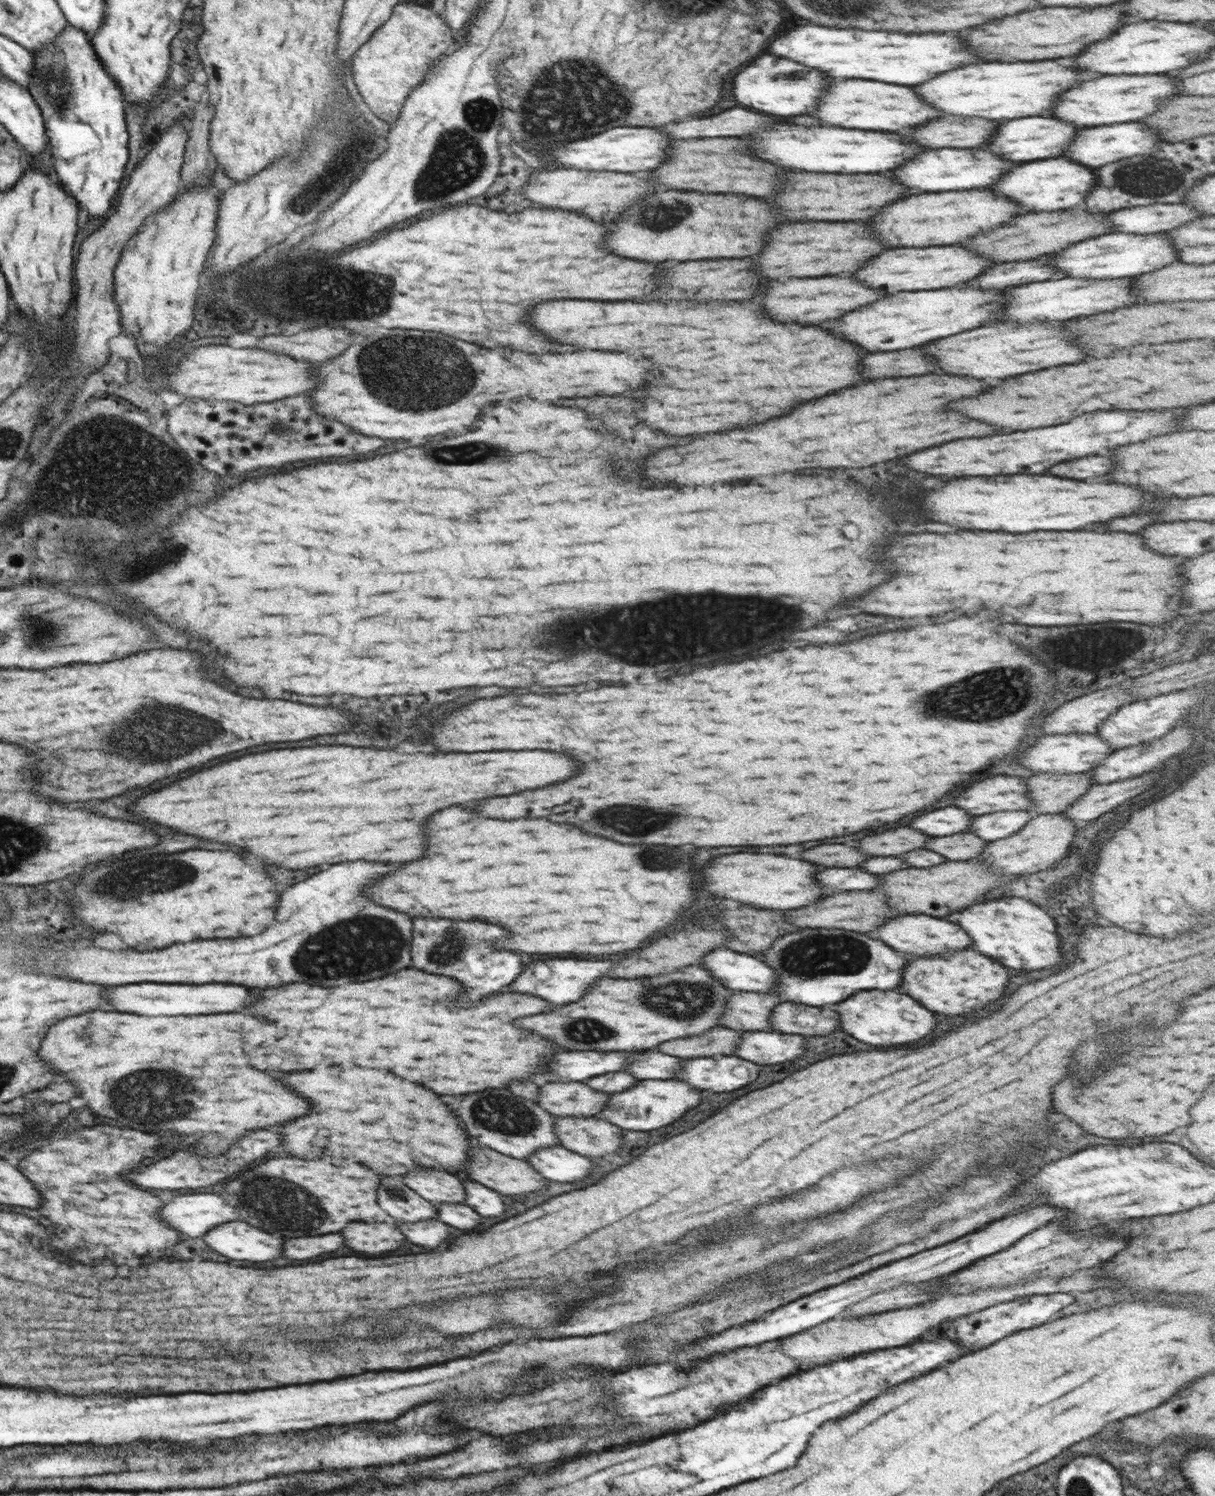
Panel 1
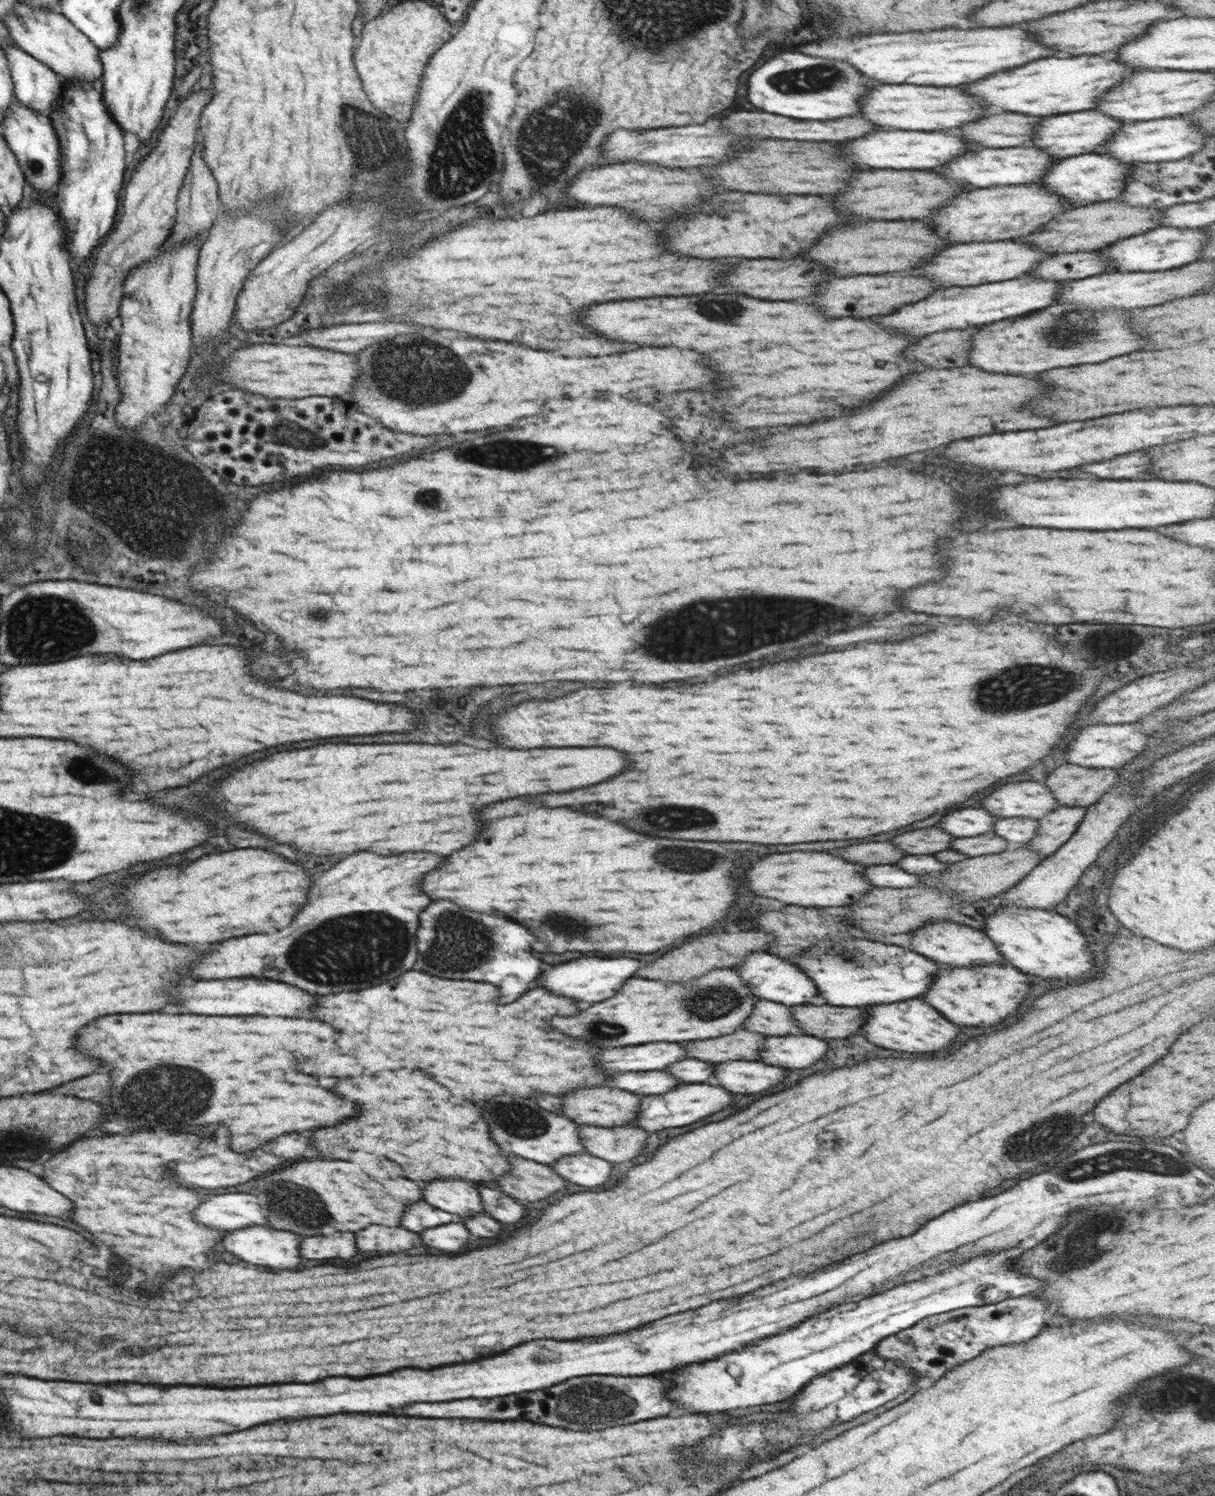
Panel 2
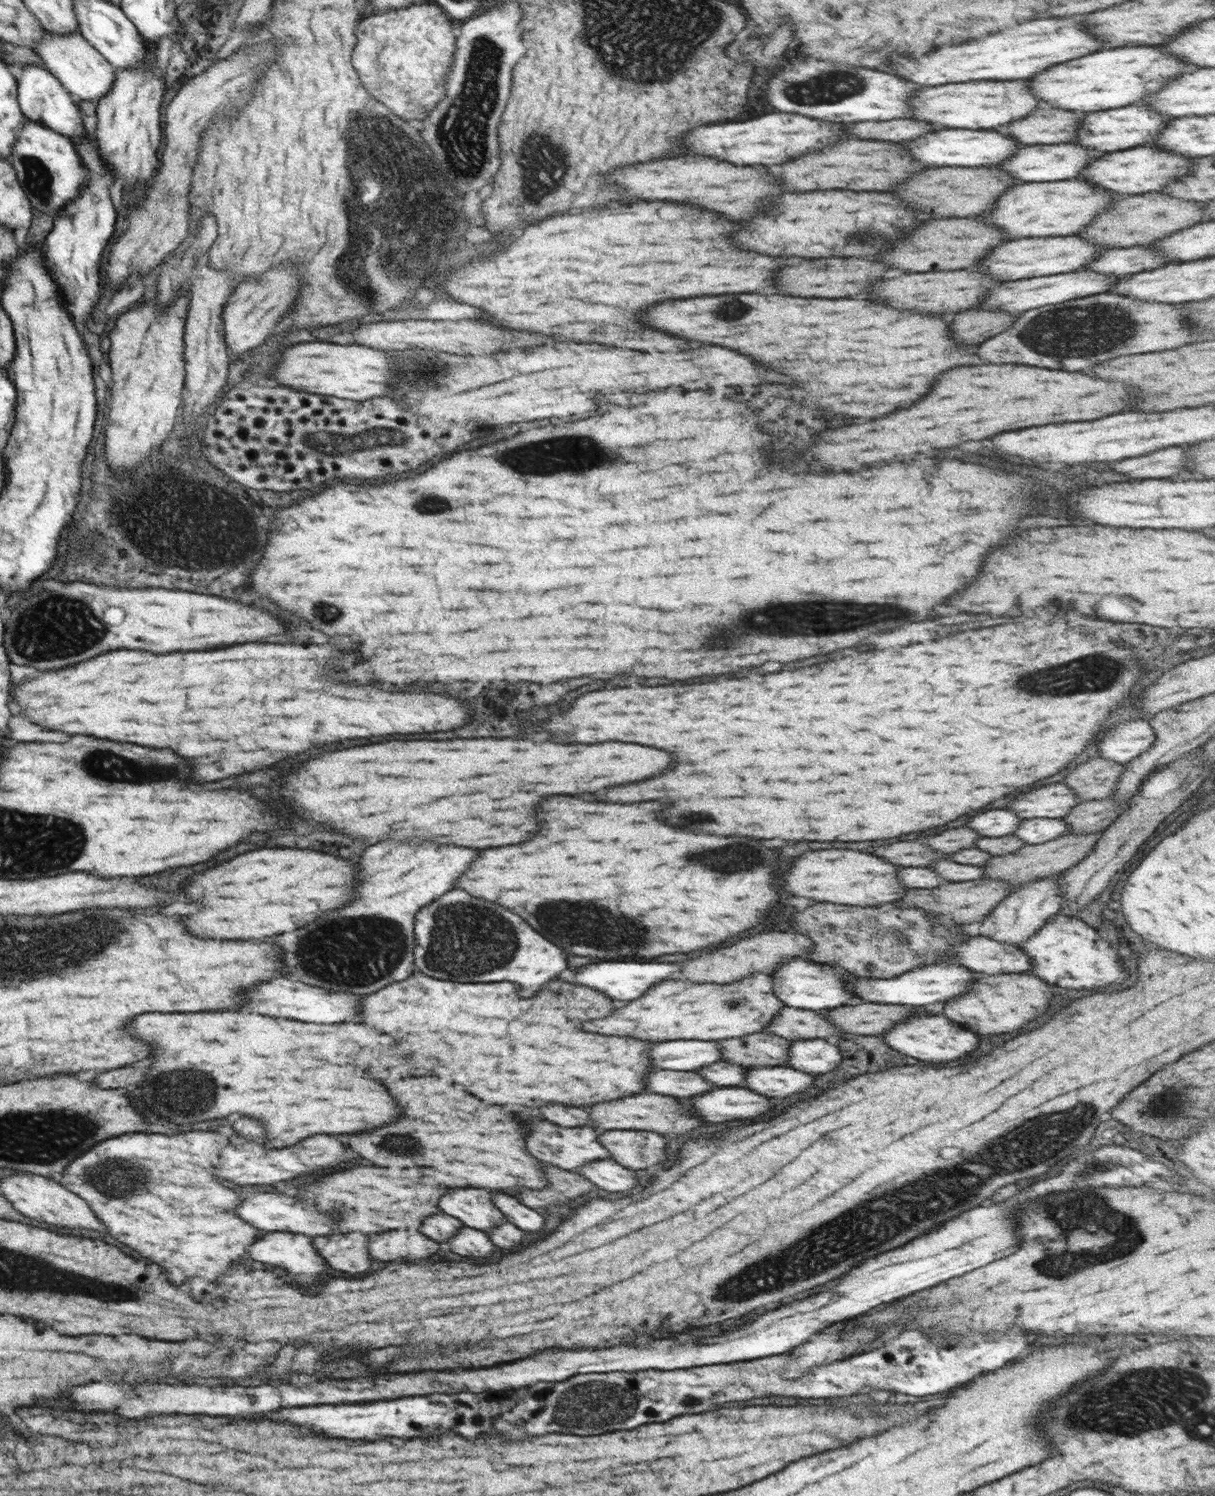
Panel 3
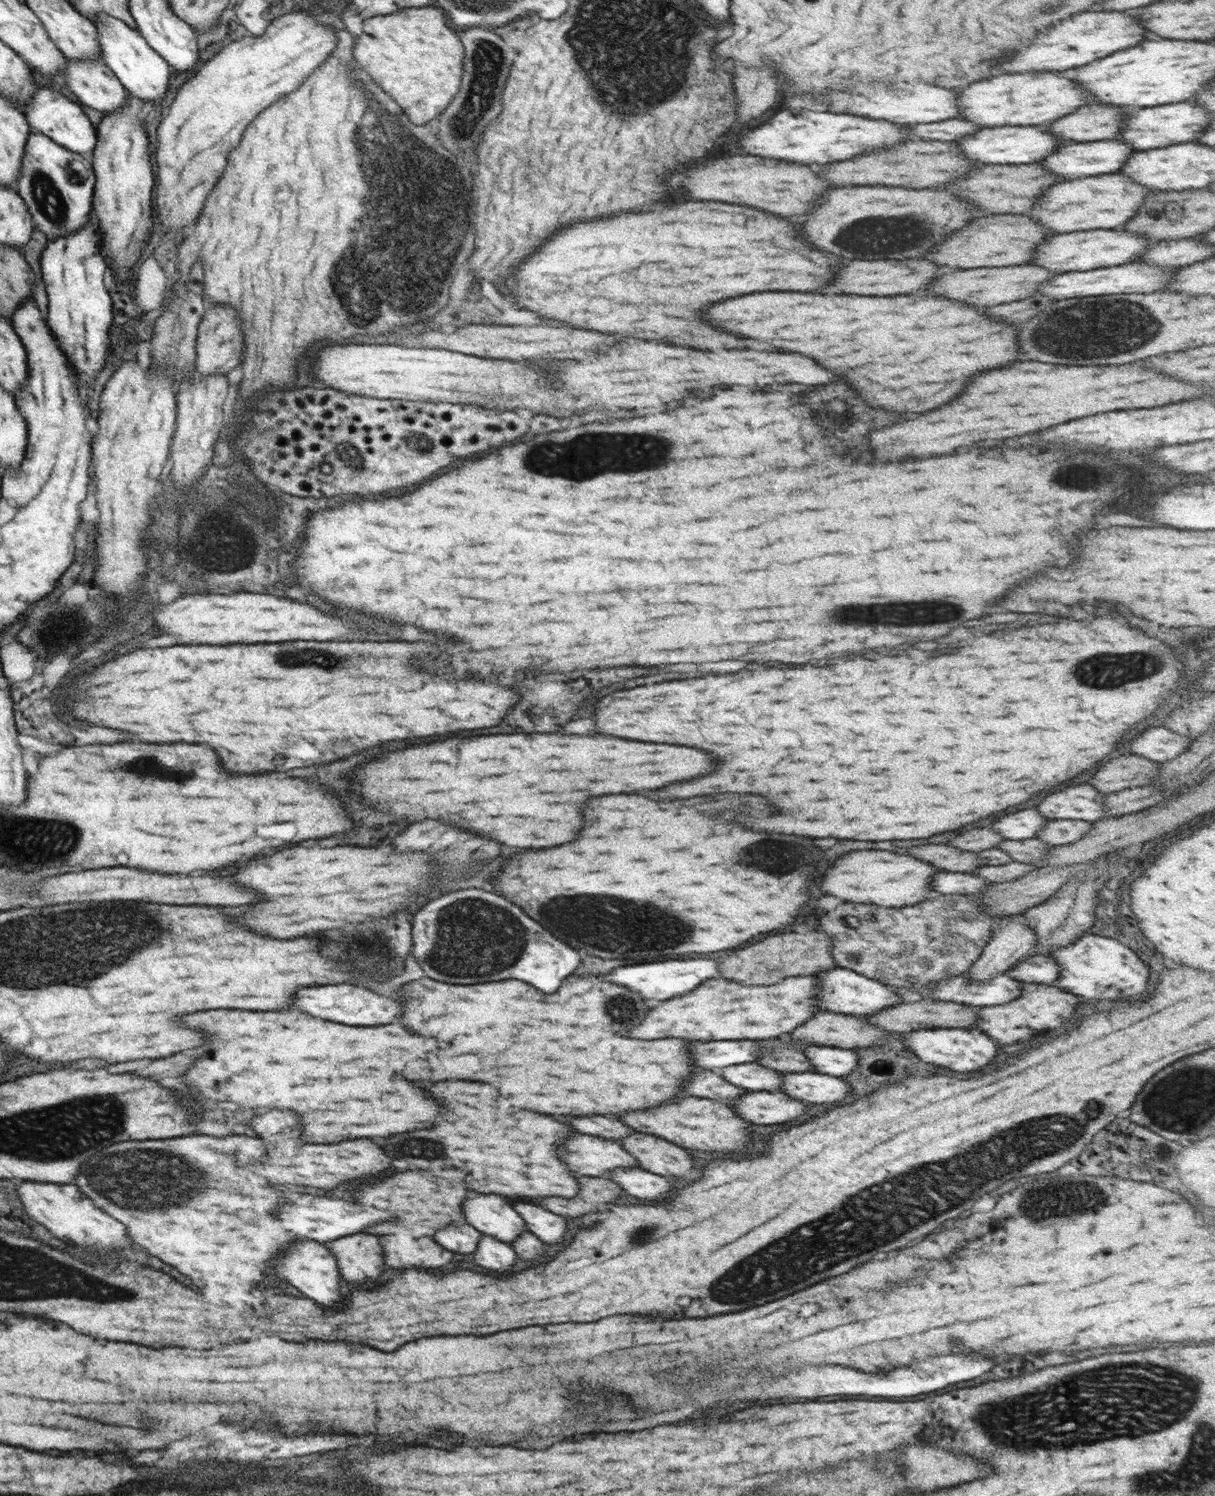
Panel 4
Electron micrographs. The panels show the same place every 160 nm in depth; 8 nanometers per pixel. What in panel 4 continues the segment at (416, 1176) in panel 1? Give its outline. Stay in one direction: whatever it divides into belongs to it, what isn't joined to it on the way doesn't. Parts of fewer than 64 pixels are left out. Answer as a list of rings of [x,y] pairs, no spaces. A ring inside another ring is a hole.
[[[478,1194],[474,1198],[466,1198],[462,1212],[466,1214],[466,1222],[470,1226],[502,1242],[512,1242],[526,1230],[520,1214],[496,1194]]]

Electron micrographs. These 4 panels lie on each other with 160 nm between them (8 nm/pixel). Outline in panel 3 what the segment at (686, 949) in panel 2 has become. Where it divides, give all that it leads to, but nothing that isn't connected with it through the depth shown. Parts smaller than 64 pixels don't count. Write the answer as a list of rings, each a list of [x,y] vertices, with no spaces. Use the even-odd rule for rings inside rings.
[[[766,932],[766,934],[756,934],[750,936],[750,944],[748,938],[736,940],[734,946],[732,944],[722,944],[718,946],[718,954],[716,948],[708,950],[696,958],[690,958],[684,962],[680,962],[682,972],[674,974],[674,980],[689,980],[690,982],[714,982],[714,984],[728,984],[740,980],[748,974],[756,972],[772,972],[776,968],[776,964],[796,958],[796,956],[809,955],[814,952],[813,939],[802,934],[794,934],[794,932]]]

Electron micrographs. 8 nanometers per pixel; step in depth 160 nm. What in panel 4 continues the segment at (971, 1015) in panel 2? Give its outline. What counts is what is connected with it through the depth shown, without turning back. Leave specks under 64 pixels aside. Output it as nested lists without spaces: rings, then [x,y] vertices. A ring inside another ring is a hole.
[[[1025,983],[1021,987],[1023,988],[1021,995],[1007,1004],[979,1007],[976,1028],[986,1032],[990,1038],[998,1040],[1000,1044],[1014,1044],[1014,1042],[1030,1042],[1036,1036],[1034,1032],[1058,1030],[1062,1028],[1064,1022],[1072,1020],[1078,996],[1066,994],[1056,984]]]

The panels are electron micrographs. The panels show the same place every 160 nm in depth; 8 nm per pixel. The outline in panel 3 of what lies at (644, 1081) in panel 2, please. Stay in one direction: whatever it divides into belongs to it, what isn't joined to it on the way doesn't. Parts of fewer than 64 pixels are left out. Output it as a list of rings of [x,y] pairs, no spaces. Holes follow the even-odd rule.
[[[654,1070],[646,1078],[646,1088],[656,1094],[666,1096],[698,1096],[714,1088],[710,1082],[706,1082],[702,1076],[694,1072],[668,1072],[668,1070]]]

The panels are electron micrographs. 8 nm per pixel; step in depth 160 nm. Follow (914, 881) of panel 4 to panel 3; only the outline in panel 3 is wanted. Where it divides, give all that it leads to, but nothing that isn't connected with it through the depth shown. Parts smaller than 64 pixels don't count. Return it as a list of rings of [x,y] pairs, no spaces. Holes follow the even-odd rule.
[[[816,850],[802,854],[788,870],[784,870],[782,888],[792,896],[812,898],[816,902],[840,902],[846,906],[892,904],[904,896],[894,864],[856,850]]]

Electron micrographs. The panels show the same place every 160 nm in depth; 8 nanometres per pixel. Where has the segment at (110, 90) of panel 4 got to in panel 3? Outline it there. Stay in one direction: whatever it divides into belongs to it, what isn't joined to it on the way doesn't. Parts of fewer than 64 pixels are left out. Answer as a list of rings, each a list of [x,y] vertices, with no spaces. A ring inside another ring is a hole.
[[[44,30],[34,51],[42,59],[42,66],[48,69],[70,94],[76,94],[82,101],[100,100],[112,88],[116,69],[79,32],[59,35]]]

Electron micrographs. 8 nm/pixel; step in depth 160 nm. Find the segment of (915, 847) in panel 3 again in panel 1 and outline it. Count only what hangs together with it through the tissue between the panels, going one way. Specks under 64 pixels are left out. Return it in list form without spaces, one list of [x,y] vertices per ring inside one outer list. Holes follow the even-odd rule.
[[[824,844],[824,846],[816,846],[810,850],[804,850],[800,854],[800,858],[806,858],[812,864],[820,864],[826,868],[852,868],[860,862],[864,862],[864,858],[868,858],[866,854],[858,852],[856,848],[848,848],[844,844]]]

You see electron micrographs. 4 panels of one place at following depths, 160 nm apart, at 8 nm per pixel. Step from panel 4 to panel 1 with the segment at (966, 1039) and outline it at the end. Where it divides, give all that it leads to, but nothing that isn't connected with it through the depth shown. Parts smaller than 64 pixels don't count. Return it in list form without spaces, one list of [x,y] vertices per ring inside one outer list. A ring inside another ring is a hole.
[[[864,990],[862,994],[854,994],[854,998],[848,998],[842,1004],[838,1002],[836,1012],[840,1014],[840,1024],[846,1034],[864,1044],[878,1044],[878,1046],[920,1042],[922,1038],[932,1034],[936,1026],[934,1014],[930,1010],[914,1002],[914,998],[890,990],[870,990],[870,992]]]

